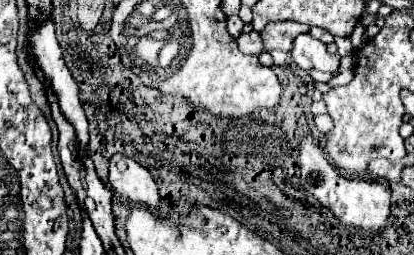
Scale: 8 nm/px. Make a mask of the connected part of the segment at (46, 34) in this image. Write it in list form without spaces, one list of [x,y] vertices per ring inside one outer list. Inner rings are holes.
[[[46,19],[44,25],[40,25],[32,35],[28,35],[30,39],[30,47],[32,47],[32,53],[38,67],[44,71],[44,75],[48,75],[50,83],[52,83],[52,91],[58,95],[58,103],[60,103],[60,109],[62,113],[66,115],[66,119],[74,125],[76,129],[76,135],[78,135],[78,143],[80,143],[80,149],[88,149],[88,121],[86,121],[86,115],[84,115],[84,109],[82,109],[82,103],[78,99],[78,85],[74,81],[74,77],[70,75],[66,63],[64,63],[64,57],[62,57],[62,49],[56,41],[56,35],[54,35],[54,23],[52,19]]]

